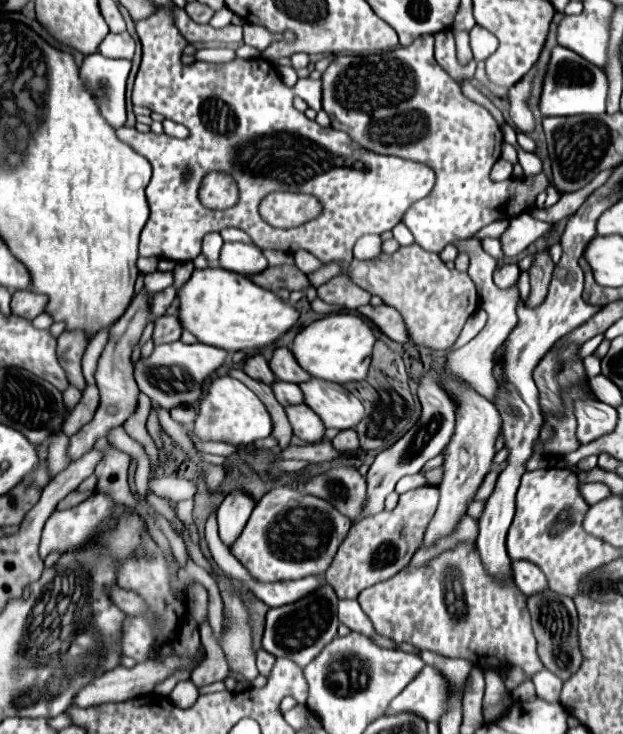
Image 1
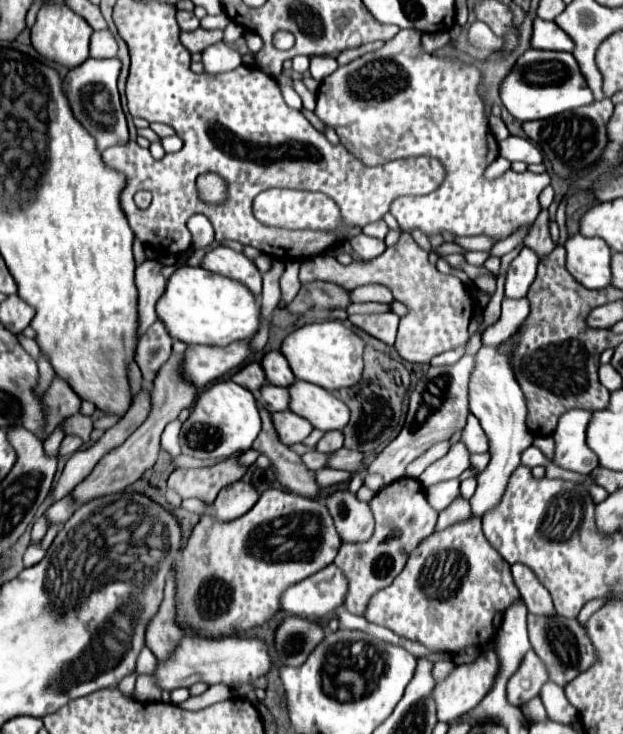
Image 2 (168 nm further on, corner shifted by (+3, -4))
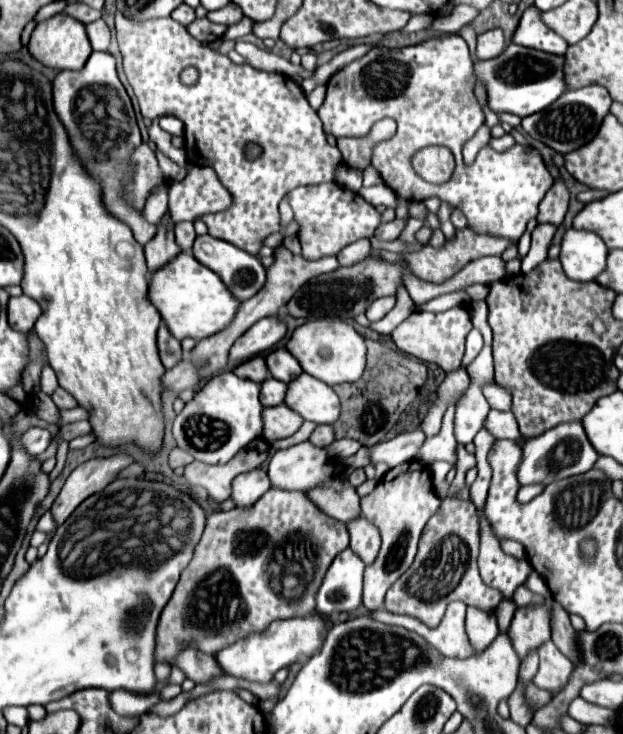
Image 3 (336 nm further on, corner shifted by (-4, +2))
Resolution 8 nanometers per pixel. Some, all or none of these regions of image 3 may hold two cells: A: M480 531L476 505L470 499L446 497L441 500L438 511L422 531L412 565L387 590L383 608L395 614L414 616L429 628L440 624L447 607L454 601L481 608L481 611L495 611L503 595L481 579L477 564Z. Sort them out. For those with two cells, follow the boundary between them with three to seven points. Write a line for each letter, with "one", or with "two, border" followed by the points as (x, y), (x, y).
A: one

